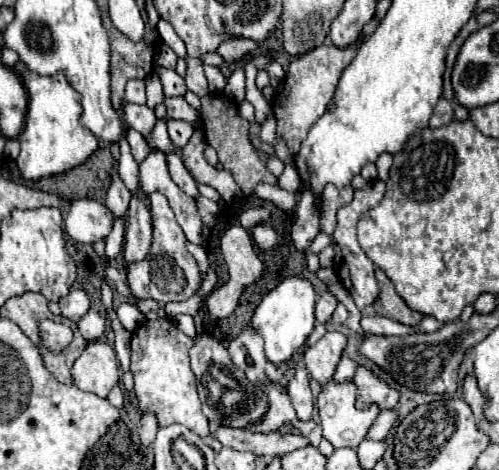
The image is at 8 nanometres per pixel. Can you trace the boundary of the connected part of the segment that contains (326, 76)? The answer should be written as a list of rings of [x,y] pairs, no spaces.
[[[371,20],[355,46],[349,46],[349,48],[343,48],[343,50],[335,48],[333,44],[331,46],[319,46],[319,48],[299,56],[299,58],[291,60],[289,72],[285,76],[285,84],[283,84],[283,88],[277,94],[277,100],[273,104],[273,112],[275,112],[275,118],[277,118],[277,136],[281,136],[285,140],[291,154],[295,154],[299,150],[309,128],[315,124],[315,120],[325,112],[327,104],[333,100],[333,94],[335,94],[335,88],[337,88],[337,82],[339,82],[343,68],[353,60],[357,46],[377,28],[377,24],[379,24],[377,20]]]

